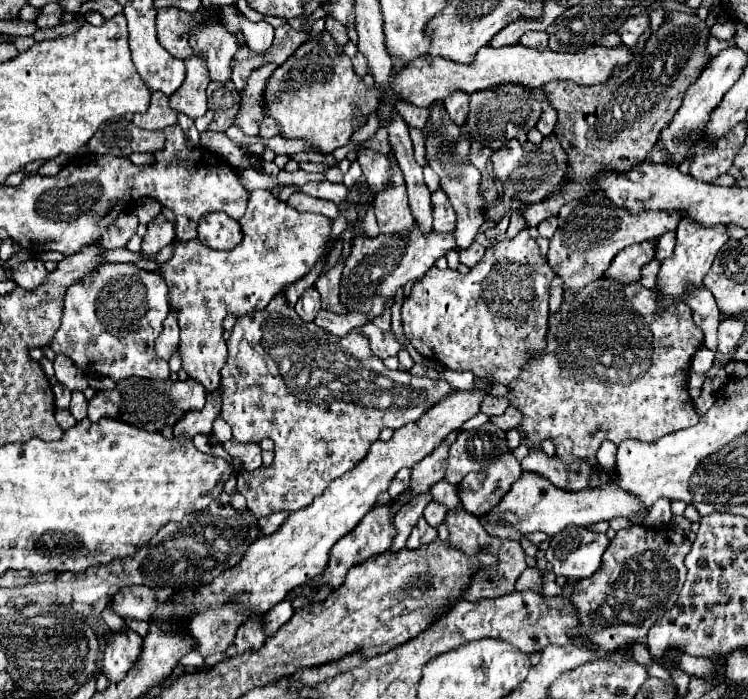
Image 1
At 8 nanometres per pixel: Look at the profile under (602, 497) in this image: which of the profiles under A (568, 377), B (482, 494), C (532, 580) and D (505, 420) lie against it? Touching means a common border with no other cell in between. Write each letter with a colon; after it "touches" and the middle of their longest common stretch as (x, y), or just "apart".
A: touches (598, 486)
B: touches (507, 492)
C: apart
D: apart

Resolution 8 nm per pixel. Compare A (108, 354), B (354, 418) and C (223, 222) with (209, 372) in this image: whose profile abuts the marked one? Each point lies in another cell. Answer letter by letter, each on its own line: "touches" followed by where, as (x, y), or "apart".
A: touches (167, 291)
B: touches (260, 310)
C: touches (223, 250)

